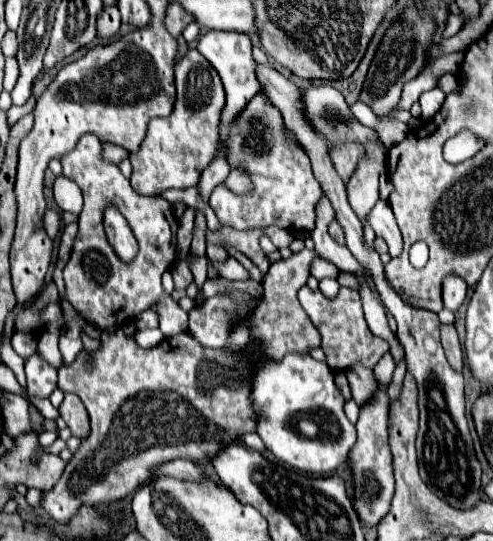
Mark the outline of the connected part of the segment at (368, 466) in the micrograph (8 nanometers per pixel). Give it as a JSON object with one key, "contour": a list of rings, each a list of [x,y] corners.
{"contour":[[[377,385],[379,397],[371,401],[371,405],[361,407],[361,415],[357,421],[357,443],[349,453],[353,479],[355,479],[355,509],[367,525],[377,525],[387,513],[393,497],[393,467],[391,467],[391,449],[387,441],[387,411],[389,411],[389,395],[385,385]]]}

